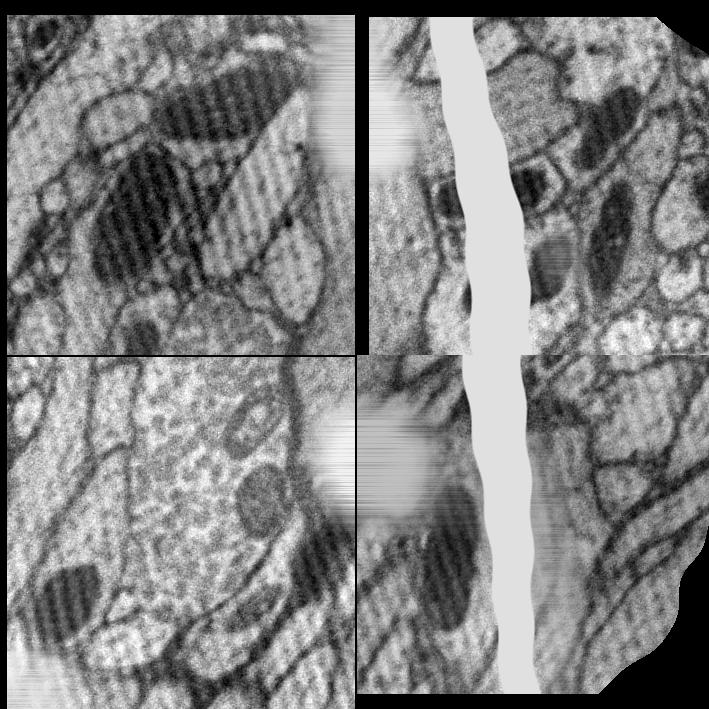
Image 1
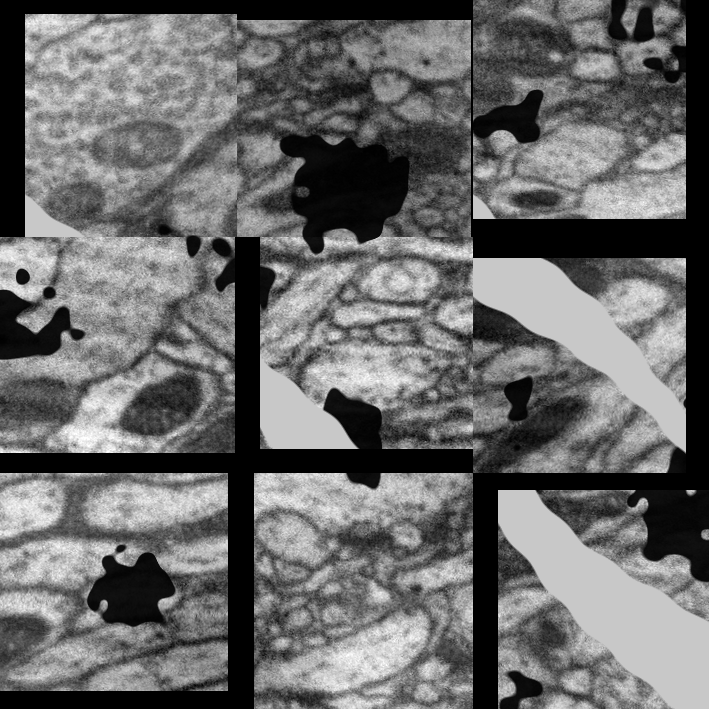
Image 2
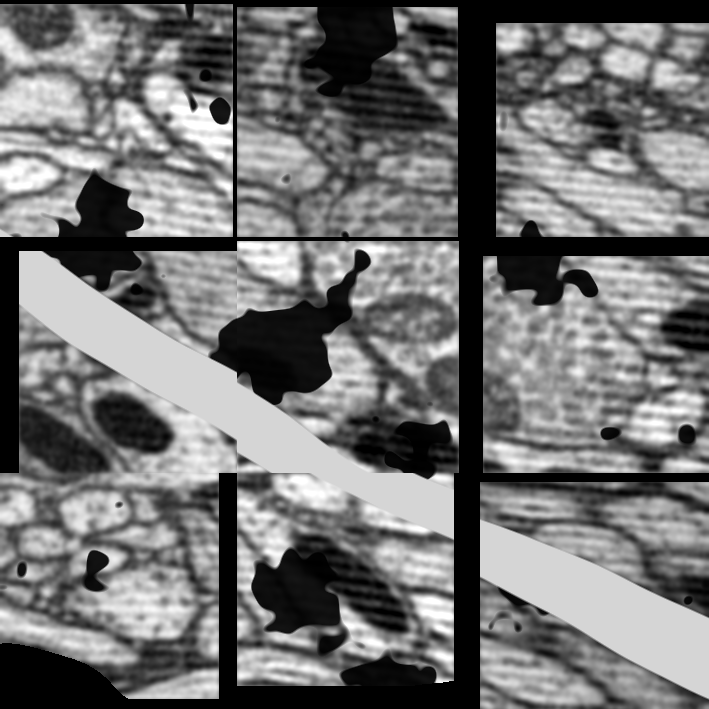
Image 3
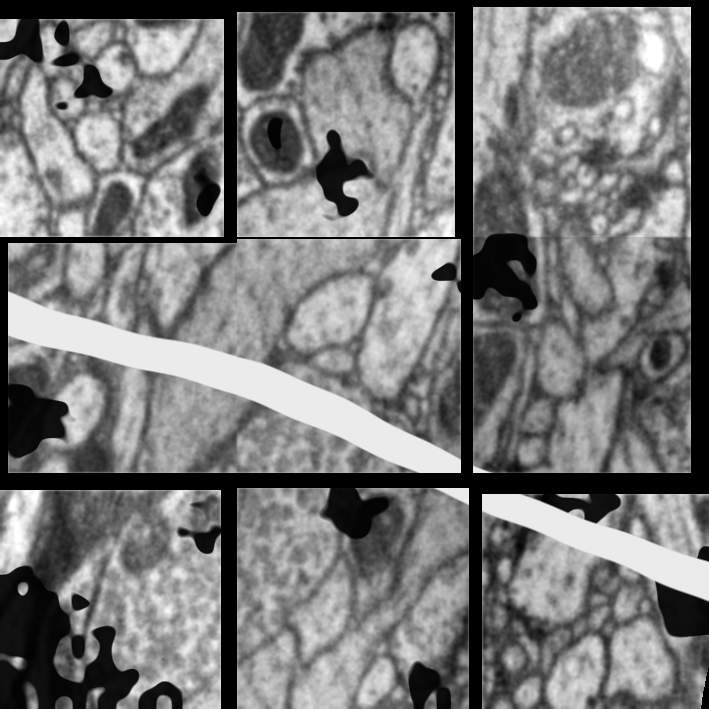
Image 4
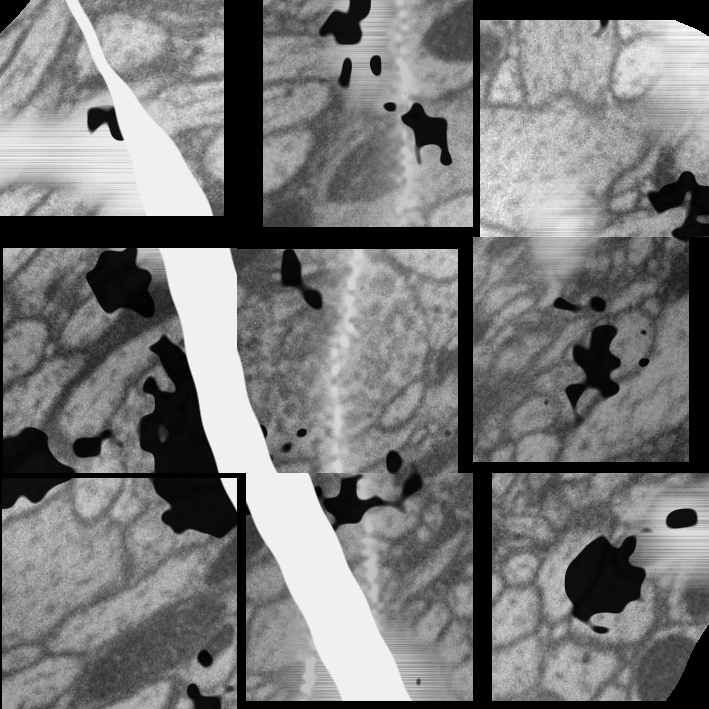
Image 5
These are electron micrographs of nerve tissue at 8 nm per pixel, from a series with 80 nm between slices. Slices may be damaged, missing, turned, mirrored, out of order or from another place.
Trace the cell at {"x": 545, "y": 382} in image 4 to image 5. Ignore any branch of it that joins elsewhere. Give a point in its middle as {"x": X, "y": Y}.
{"x": 628, "y": 340}

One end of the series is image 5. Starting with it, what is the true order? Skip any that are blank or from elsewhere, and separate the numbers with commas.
5, 2, 3, 1, 4

